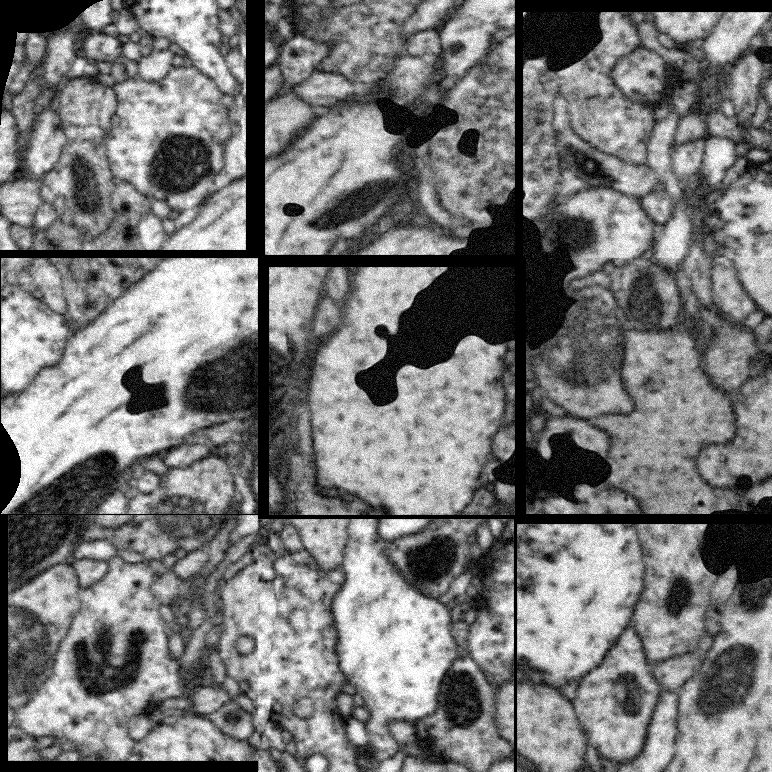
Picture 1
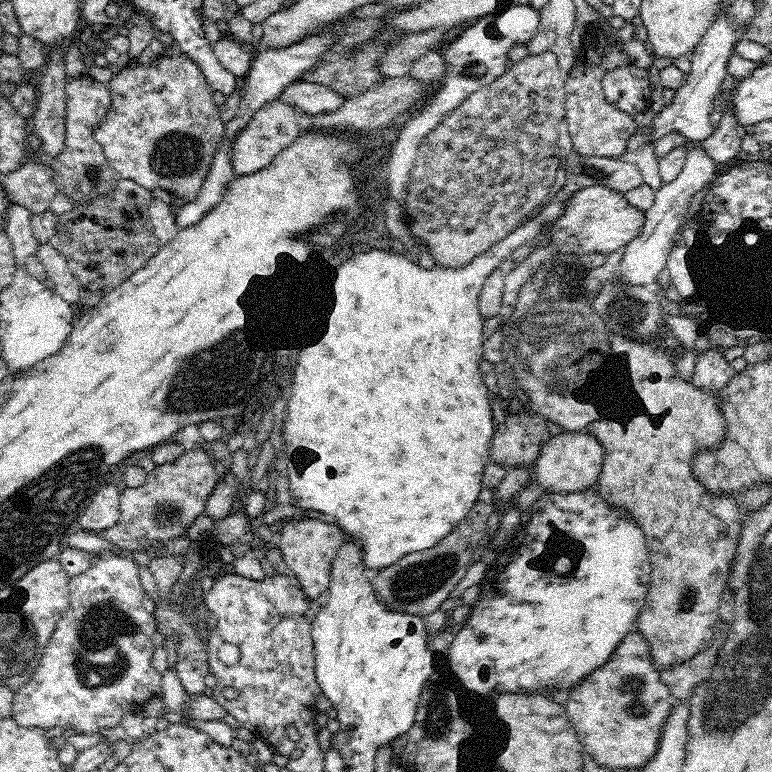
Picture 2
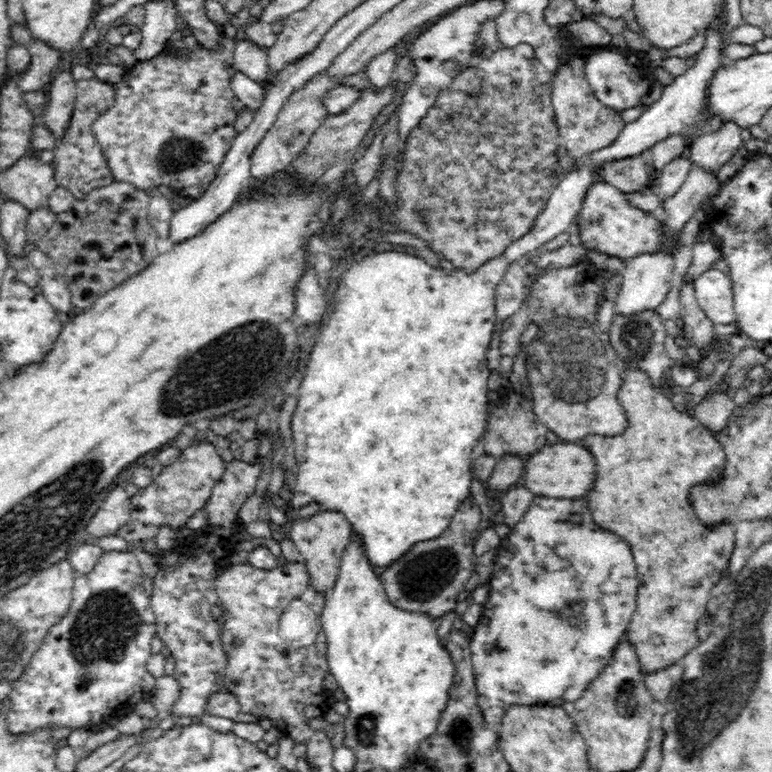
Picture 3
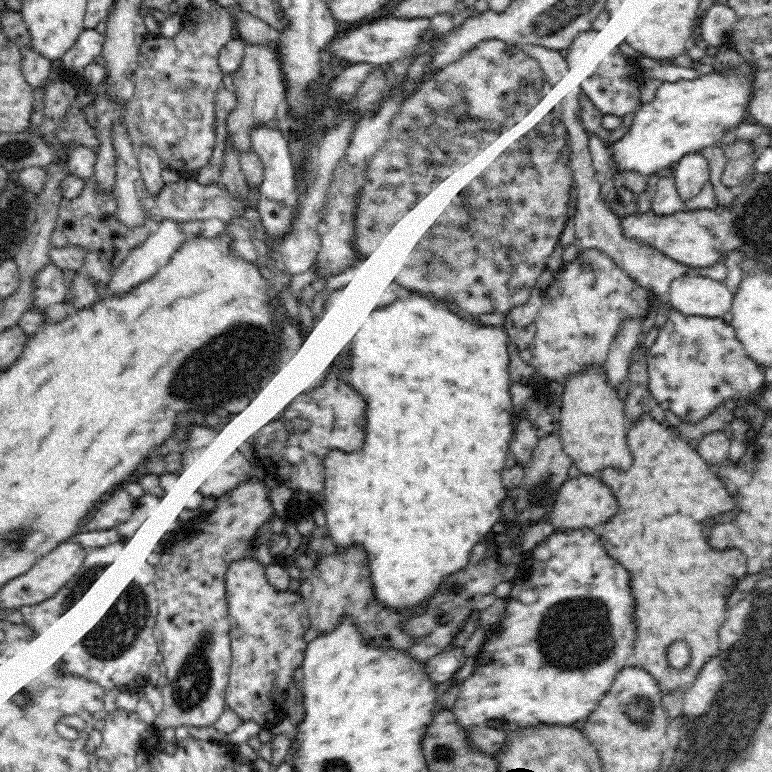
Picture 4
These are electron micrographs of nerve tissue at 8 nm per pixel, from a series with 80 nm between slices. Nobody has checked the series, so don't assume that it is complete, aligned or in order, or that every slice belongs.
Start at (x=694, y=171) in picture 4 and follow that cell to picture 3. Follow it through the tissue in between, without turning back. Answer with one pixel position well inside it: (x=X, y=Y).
(x=712, y=150)

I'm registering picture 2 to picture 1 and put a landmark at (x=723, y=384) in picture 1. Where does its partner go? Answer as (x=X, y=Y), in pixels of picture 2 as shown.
(x=710, y=370)

